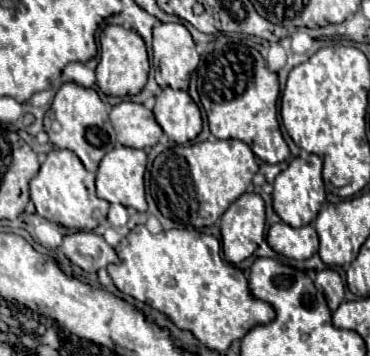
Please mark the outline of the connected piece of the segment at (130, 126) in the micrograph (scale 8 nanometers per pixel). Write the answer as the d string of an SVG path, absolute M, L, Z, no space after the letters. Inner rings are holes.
M123 100L121 104L113 106L111 124L117 132L117 140L123 146L131 148L155 146L159 136L163 134L153 112L143 104L135 104L131 100Z

